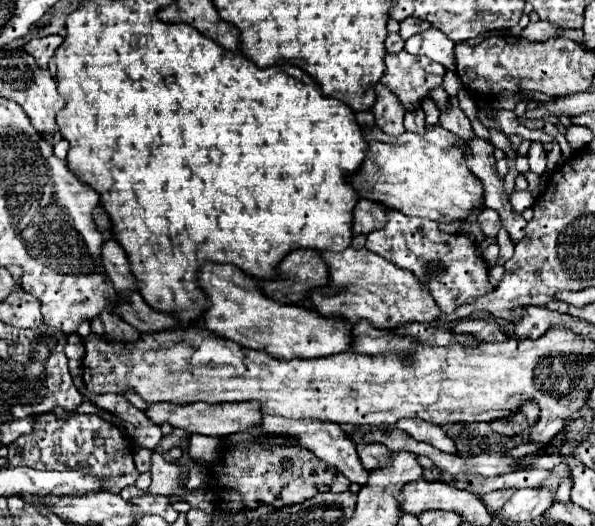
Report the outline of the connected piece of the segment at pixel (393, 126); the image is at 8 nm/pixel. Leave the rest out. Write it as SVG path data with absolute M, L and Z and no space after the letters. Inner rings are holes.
M376 84L376 102L372 106L372 114L376 118L376 124L384 132L392 136L400 136L404 132L404 126L402 126L404 108L384 84Z

